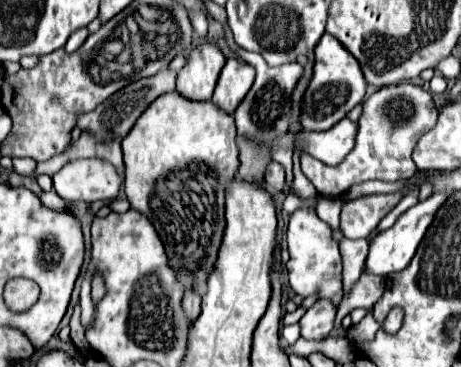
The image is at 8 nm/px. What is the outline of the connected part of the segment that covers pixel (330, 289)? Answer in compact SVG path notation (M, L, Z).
M312 208L296 210L290 216L288 252L290 252L290 260L286 268L288 268L292 290L304 298L318 292L320 298L330 298L338 306L342 300L342 260L340 260L338 244L332 240L330 226L322 222Z

